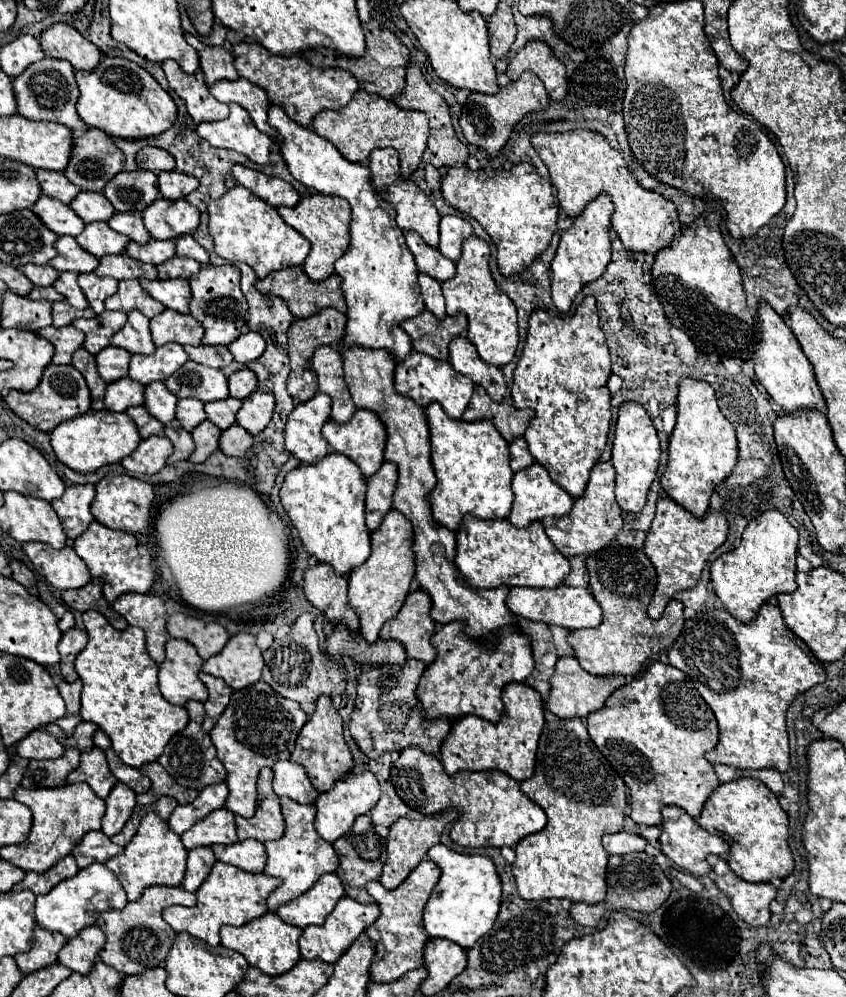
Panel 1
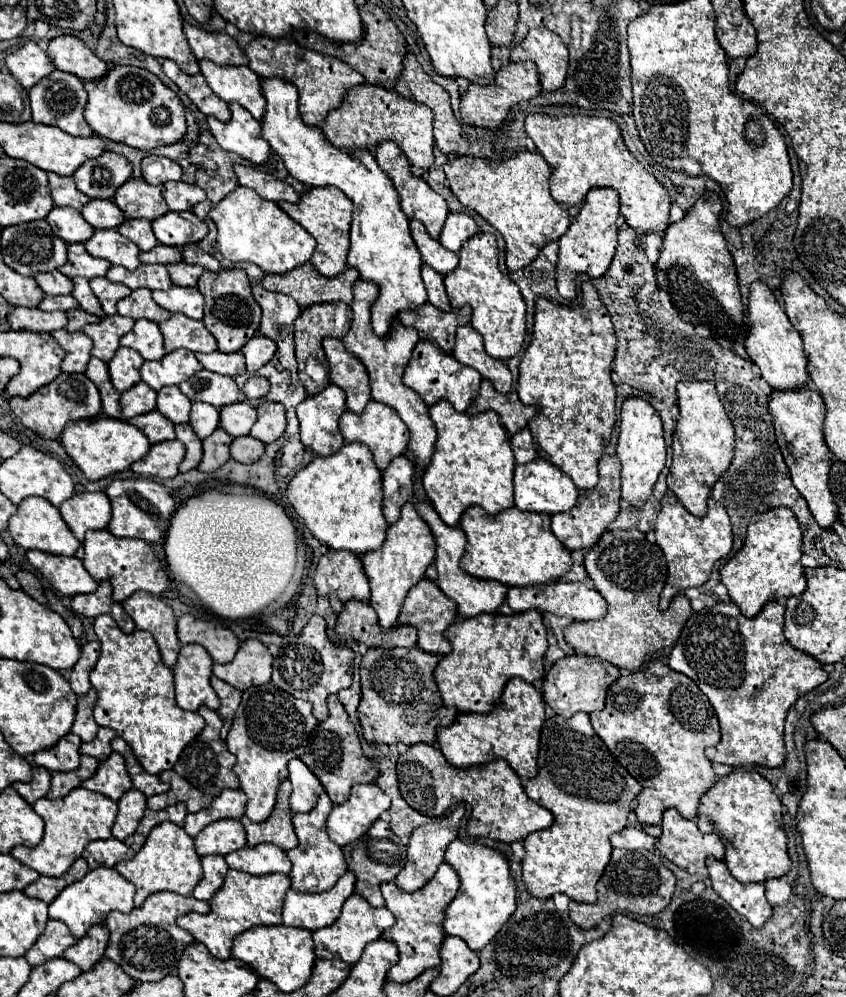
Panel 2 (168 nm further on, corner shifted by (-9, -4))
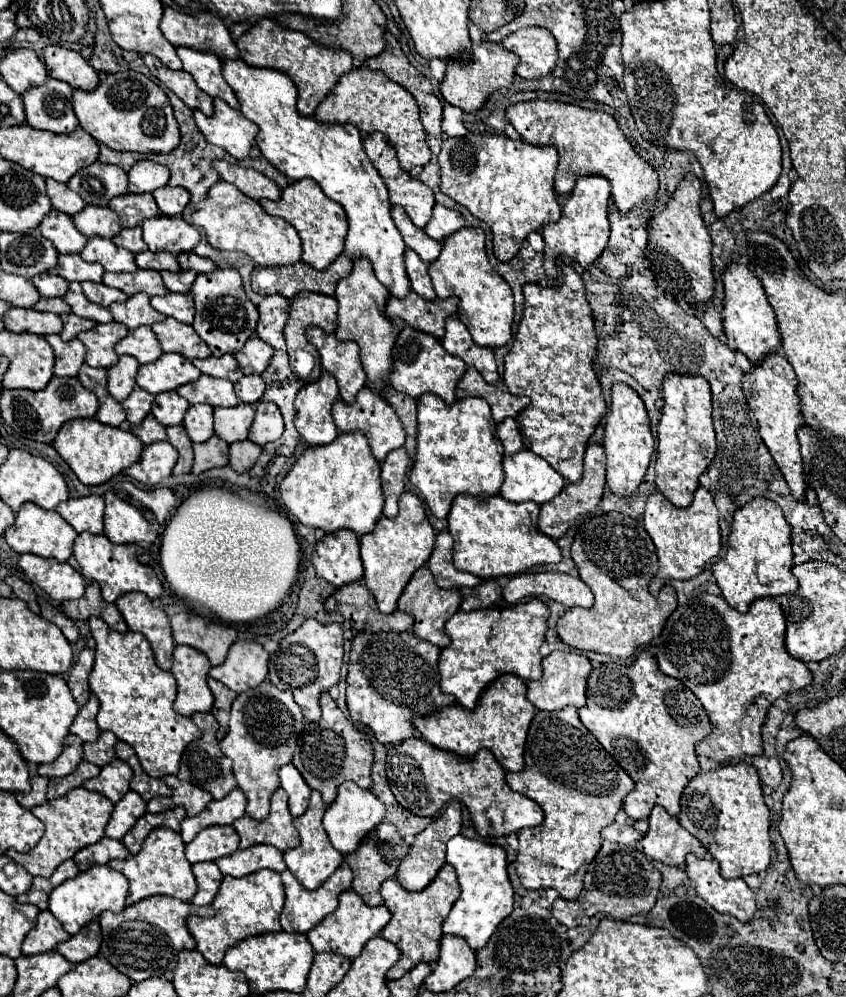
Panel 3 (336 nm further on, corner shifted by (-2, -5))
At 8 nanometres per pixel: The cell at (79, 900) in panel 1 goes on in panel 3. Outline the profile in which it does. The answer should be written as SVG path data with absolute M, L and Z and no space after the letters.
M107 865L93 867L93 869L79 873L73 879L61 883L57 889L53 889L53 893L49 897L49 911L61 921L63 929L69 935L75 935L83 925L97 919L99 913L103 913L103 911L121 913L125 909L127 889L129 889L129 885L127 885L125 875L109 869Z

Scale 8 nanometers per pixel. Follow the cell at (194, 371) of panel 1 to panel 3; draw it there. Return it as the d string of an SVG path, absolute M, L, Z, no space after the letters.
M201 375L197 381L189 385L181 385L177 393L187 399L191 405L195 403L207 403L211 407L235 407L239 403L233 383L225 379L215 379L209 375Z

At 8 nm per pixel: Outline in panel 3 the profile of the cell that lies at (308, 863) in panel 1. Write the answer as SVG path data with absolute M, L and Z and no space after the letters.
M313 791L311 793L311 801L309 801L309 807L307 811L295 819L295 829L299 831L301 835L301 845L295 847L295 849L287 849L285 851L285 863L287 863L287 869L293 873L293 877L309 891L317 889L323 885L325 879L331 877L331 873L343 863L343 855L329 843L329 837L321 825L321 819L323 819L323 813L325 813L327 805L323 803L321 799L321 793Z

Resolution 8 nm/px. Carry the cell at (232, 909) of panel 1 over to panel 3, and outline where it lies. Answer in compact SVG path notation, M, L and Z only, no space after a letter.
M261 869L257 873L245 875L245 877L229 877L225 875L219 887L219 893L215 895L211 907L215 909L215 917L189 917L187 929L193 935L197 943L197 951L213 965L223 963L225 951L235 945L237 941L259 935L259 933L271 933L281 931L279 915L285 903L283 883L281 877L275 871Z

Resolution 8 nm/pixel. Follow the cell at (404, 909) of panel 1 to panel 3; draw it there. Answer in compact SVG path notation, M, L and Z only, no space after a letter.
M451 865L441 867L437 877L421 891L407 891L395 879L387 879L381 883L383 905L391 913L391 921L383 927L381 937L399 947L401 959L387 971L387 979L399 979L409 973L417 963L433 965L439 957L439 941L443 937L441 925L447 919L451 905L459 897L459 885L455 877L455 869Z

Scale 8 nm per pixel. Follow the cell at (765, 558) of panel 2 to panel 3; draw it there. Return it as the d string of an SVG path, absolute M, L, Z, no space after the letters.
M755 497L735 513L727 541L727 555L711 567L721 595L733 609L747 613L753 599L757 601L763 597L777 597L797 591L799 585L791 569L791 527L787 525L781 507L775 501Z

